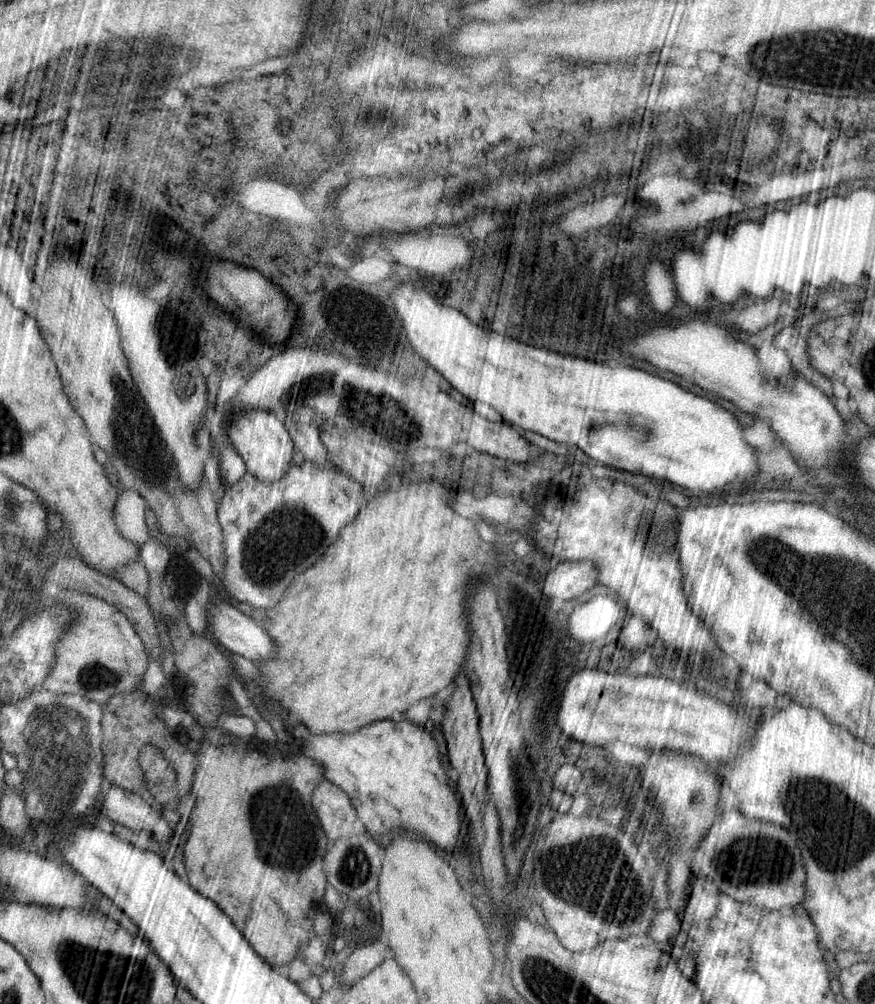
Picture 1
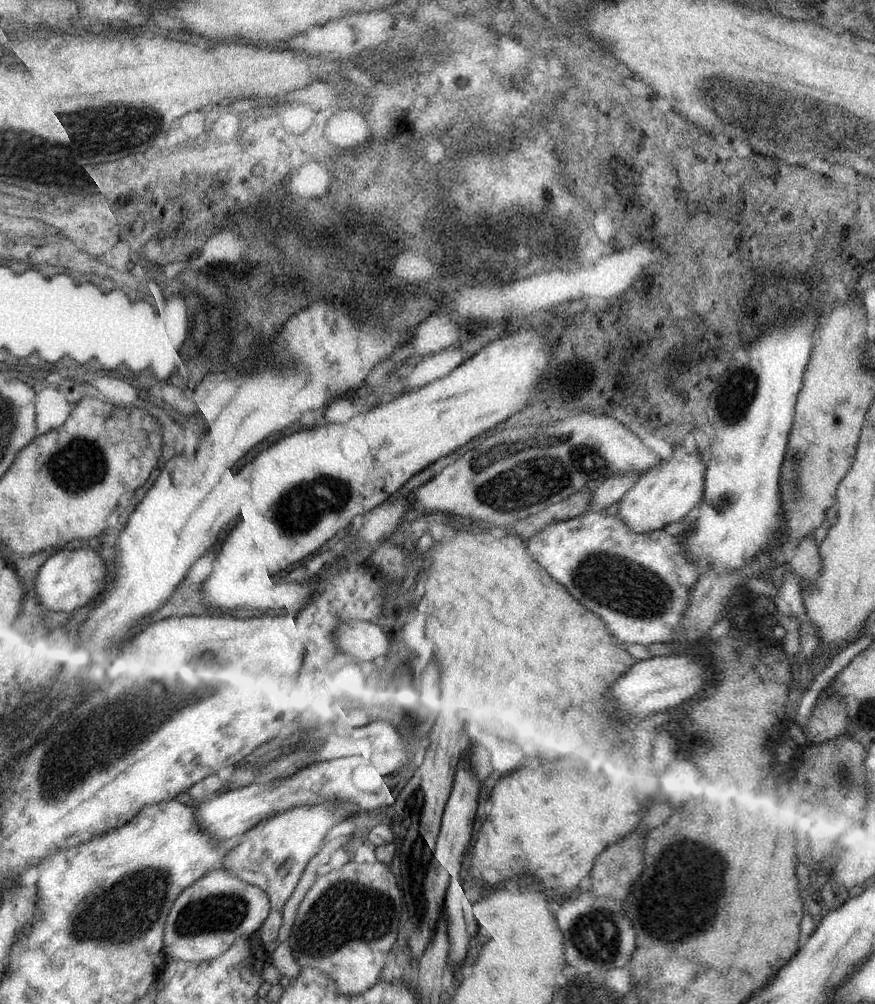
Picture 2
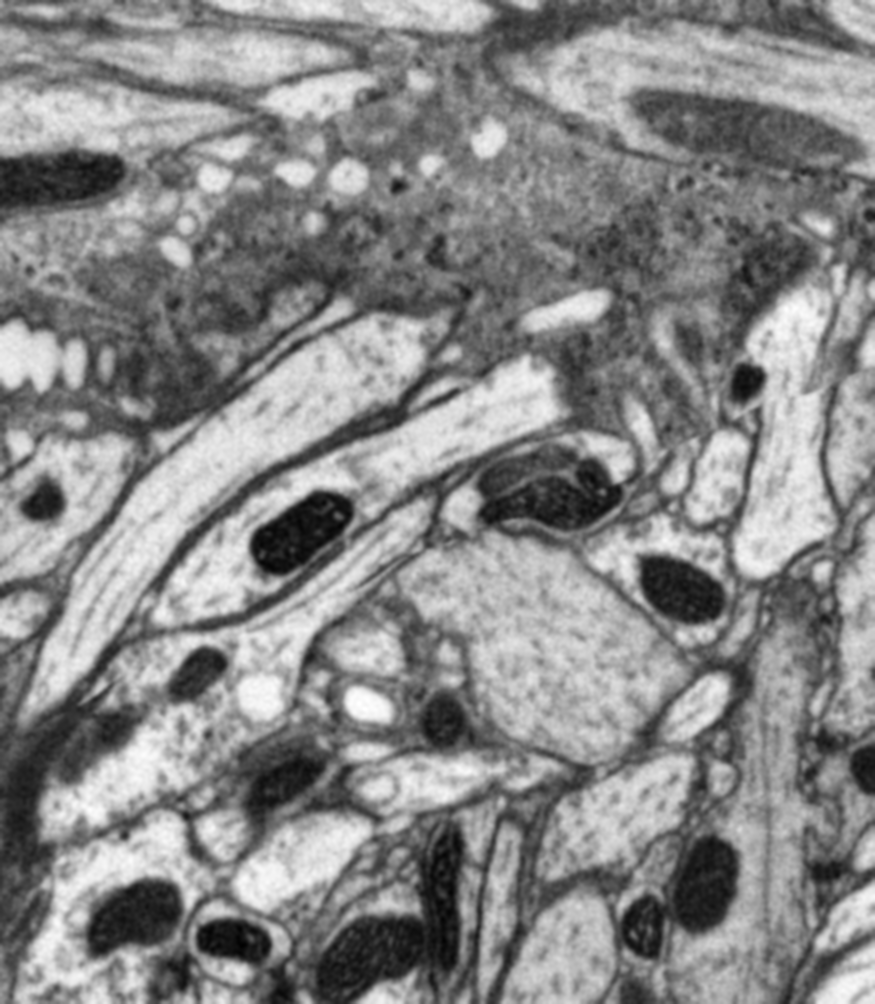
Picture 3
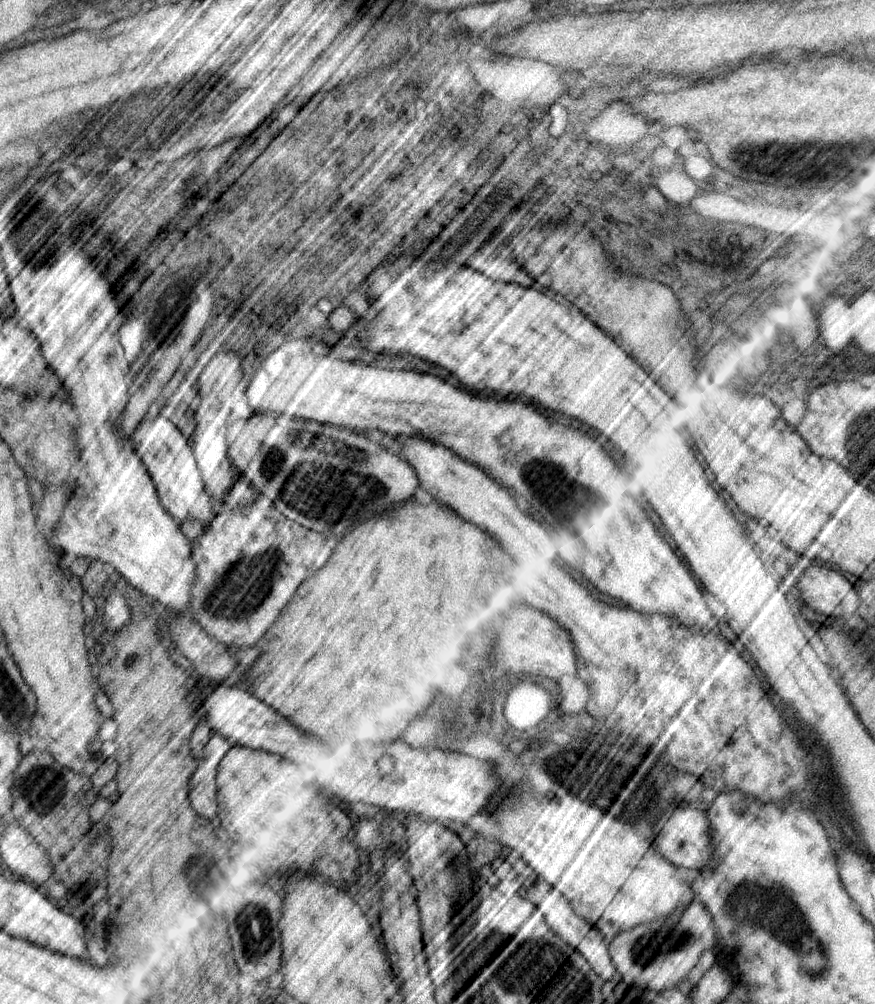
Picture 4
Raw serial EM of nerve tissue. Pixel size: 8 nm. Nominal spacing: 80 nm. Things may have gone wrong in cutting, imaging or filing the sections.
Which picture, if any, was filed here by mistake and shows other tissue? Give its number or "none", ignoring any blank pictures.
none

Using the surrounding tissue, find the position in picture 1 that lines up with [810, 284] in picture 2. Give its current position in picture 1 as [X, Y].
[94, 219]

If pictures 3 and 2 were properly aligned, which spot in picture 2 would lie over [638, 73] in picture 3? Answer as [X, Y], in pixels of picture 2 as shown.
[667, 31]

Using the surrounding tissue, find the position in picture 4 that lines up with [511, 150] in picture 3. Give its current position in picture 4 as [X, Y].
[335, 133]

